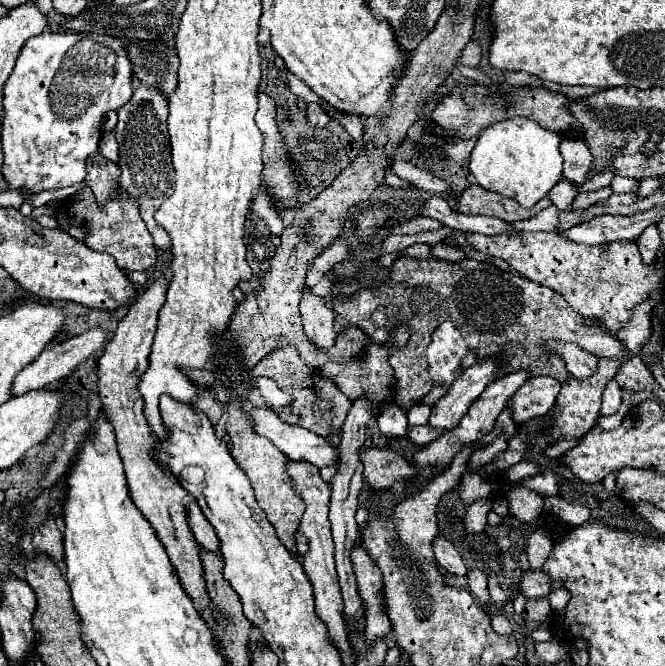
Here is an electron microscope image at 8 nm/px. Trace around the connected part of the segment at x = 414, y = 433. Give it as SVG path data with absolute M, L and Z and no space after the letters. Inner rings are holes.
M426 426L408 427L407 437L415 445L425 446L437 439L445 430Z

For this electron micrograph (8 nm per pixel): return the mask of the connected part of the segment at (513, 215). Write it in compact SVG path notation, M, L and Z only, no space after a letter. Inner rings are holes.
M477 184L467 186L459 198L459 204L457 204L459 212L463 212L463 214L495 216L495 218L501 218L505 222L517 222L517 220L533 218L535 214L539 214L541 210L545 210L549 206L551 206L551 200L545 196L533 208L523 208L515 200L503 198L499 194L491 194Z

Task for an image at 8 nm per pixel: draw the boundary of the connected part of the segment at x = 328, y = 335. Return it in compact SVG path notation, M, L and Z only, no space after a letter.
M305 290L299 306L303 316L303 332L307 340L319 350L329 350L339 334L335 326L335 312L325 306L323 298L313 296L309 290Z

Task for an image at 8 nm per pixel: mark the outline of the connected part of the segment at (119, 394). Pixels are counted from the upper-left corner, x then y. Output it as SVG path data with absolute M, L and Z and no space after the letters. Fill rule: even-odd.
M155 280L143 296L139 296L131 306L127 316L119 322L115 336L105 346L105 354L99 358L99 398L103 404L103 412L111 420L115 434L117 434L117 446L119 454L125 464L127 484L131 498L135 506L143 512L143 516L151 522L155 528L159 540L163 542L171 564L175 566L175 572L179 576L179 582L187 596L191 598L195 610L201 614L209 608L209 594L205 586L203 576L203 564L201 564L201 550L195 542L195 536L191 534L191 528L187 526L187 510L185 510L185 498L187 492L171 478L171 474L163 472L161 466L155 466L151 460L151 446L155 446L155 434L151 432L145 414L143 414L143 398L137 390L141 376L145 374L149 366L149 354L153 346L153 336L157 330L157 312L161 310L165 302L169 280Z

